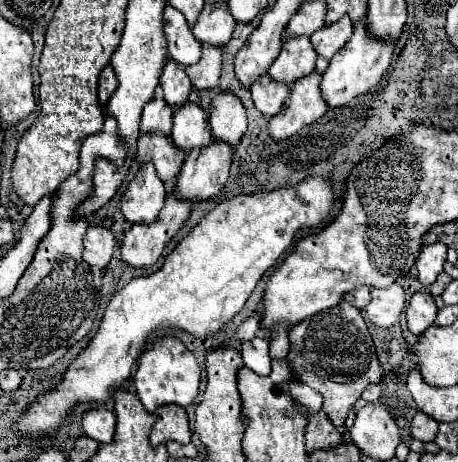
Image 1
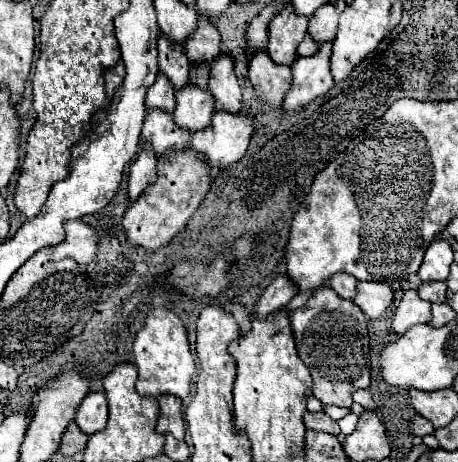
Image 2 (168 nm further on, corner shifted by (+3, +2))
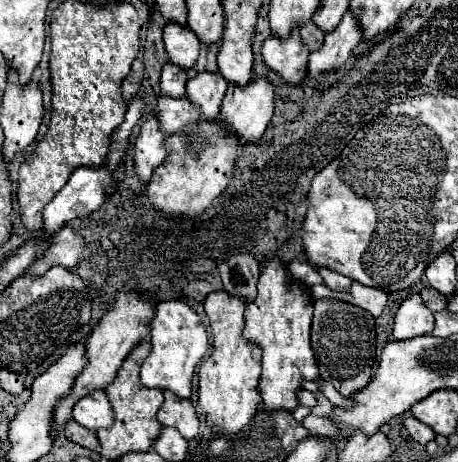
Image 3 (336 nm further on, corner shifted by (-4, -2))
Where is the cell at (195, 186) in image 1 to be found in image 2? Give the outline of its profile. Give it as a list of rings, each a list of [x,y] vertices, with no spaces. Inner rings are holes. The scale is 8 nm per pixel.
[[[216,110],[212,124],[192,134],[190,146],[206,154],[210,166],[224,168],[246,154],[252,134],[252,116],[244,112]]]

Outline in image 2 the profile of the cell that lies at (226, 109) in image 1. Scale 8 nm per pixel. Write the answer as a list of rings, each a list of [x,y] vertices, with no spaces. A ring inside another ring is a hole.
[[[220,54],[210,68],[208,90],[216,98],[216,108],[238,112],[242,104],[242,90],[234,74],[234,58],[230,54]]]

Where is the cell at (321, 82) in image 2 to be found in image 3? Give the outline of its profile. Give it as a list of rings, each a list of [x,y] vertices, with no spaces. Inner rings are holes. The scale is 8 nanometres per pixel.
[[[347,12],[341,20],[341,24],[325,36],[323,48],[309,54],[309,78],[325,76],[329,72],[335,72],[345,66],[349,60],[351,50],[359,44],[361,30],[355,24],[351,12]]]

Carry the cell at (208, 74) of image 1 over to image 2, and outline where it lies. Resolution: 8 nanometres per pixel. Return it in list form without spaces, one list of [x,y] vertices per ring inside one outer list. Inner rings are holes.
[[[200,18],[196,22],[196,30],[184,42],[188,60],[192,62],[210,62],[220,56],[220,34],[208,18]]]

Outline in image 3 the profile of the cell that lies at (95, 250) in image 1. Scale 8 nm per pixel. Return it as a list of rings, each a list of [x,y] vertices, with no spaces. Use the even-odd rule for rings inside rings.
[[[63,226],[55,238],[53,244],[45,250],[45,254],[33,262],[25,274],[29,276],[43,276],[51,266],[67,266],[67,268],[75,268],[79,258],[83,258],[83,246],[85,246],[85,238],[75,232],[75,228],[71,226]]]

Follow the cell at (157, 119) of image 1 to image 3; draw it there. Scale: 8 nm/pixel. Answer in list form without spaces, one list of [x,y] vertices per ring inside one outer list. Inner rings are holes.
[[[167,62],[163,66],[161,72],[161,96],[169,96],[169,98],[183,98],[185,96],[185,82],[187,82],[189,74],[185,70],[181,70],[179,66]]]

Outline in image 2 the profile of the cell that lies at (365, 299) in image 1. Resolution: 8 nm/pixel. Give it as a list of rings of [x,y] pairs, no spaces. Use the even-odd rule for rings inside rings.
[[[338,272],[338,274],[332,274],[328,278],[328,286],[338,292],[340,298],[348,298],[352,300],[354,298],[354,292],[356,292],[356,278],[350,276],[350,274],[344,274],[344,272]]]

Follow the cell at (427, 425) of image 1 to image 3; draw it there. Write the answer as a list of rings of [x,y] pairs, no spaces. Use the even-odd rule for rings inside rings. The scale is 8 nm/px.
[[[405,416],[405,428],[409,430],[409,434],[419,444],[427,444],[427,442],[431,442],[435,438],[435,432],[429,426],[425,426],[423,422],[419,422],[417,418],[413,418],[413,416]]]

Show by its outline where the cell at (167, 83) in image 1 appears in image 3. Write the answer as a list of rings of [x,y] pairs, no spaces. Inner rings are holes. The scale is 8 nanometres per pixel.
[[[167,22],[163,30],[163,42],[169,62],[181,66],[185,72],[191,72],[197,62],[197,54],[201,46],[197,36],[189,28],[183,28],[175,22]]]

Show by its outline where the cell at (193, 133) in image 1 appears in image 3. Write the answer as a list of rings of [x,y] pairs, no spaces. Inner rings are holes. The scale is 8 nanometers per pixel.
[[[211,72],[195,74],[193,78],[187,80],[187,100],[193,106],[199,106],[201,114],[209,122],[215,122],[227,86],[229,84],[221,74],[211,74]]]

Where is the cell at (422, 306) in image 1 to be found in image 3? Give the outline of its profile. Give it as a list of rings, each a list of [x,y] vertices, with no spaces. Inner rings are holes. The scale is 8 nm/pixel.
[[[413,294],[405,302],[401,302],[401,306],[395,314],[393,336],[395,336],[395,340],[407,340],[407,338],[431,334],[433,326],[435,326],[433,314],[425,308],[421,296]]]

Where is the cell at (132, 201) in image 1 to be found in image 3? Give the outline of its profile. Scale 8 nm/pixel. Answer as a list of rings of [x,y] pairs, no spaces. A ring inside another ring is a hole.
[[[147,116],[141,124],[139,138],[135,142],[135,172],[141,182],[149,184],[153,170],[165,160],[165,136],[159,130],[157,118]]]

